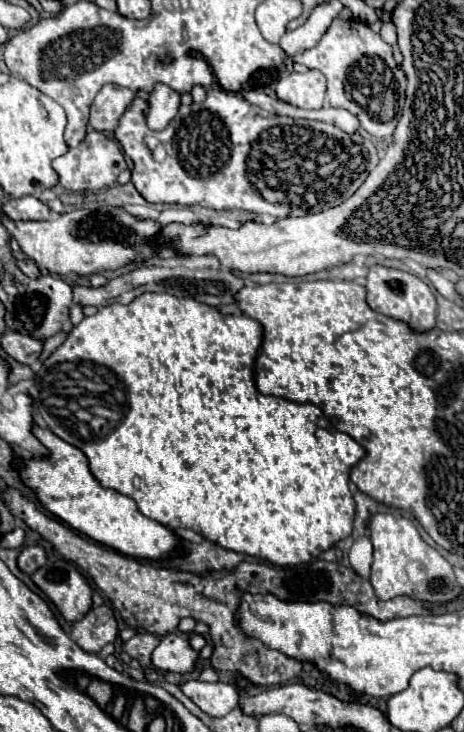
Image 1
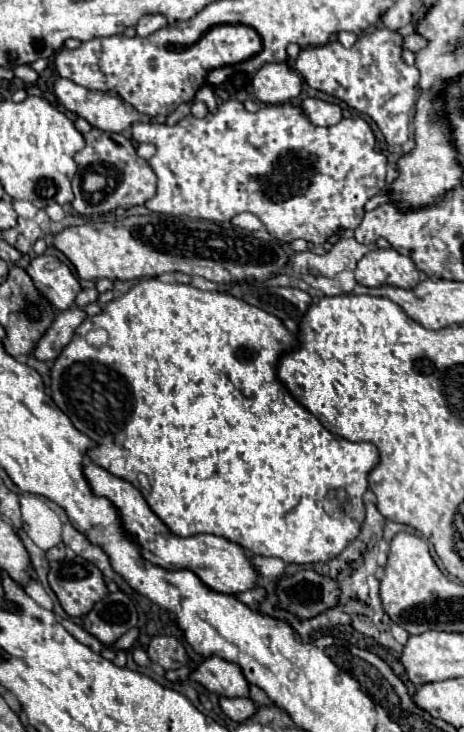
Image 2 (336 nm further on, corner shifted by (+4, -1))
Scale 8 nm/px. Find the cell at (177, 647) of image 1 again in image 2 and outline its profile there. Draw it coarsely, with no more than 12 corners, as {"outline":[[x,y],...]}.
{"outline":[[204,658],[192,682],[226,696],[248,696],[248,682],[236,664]]}

